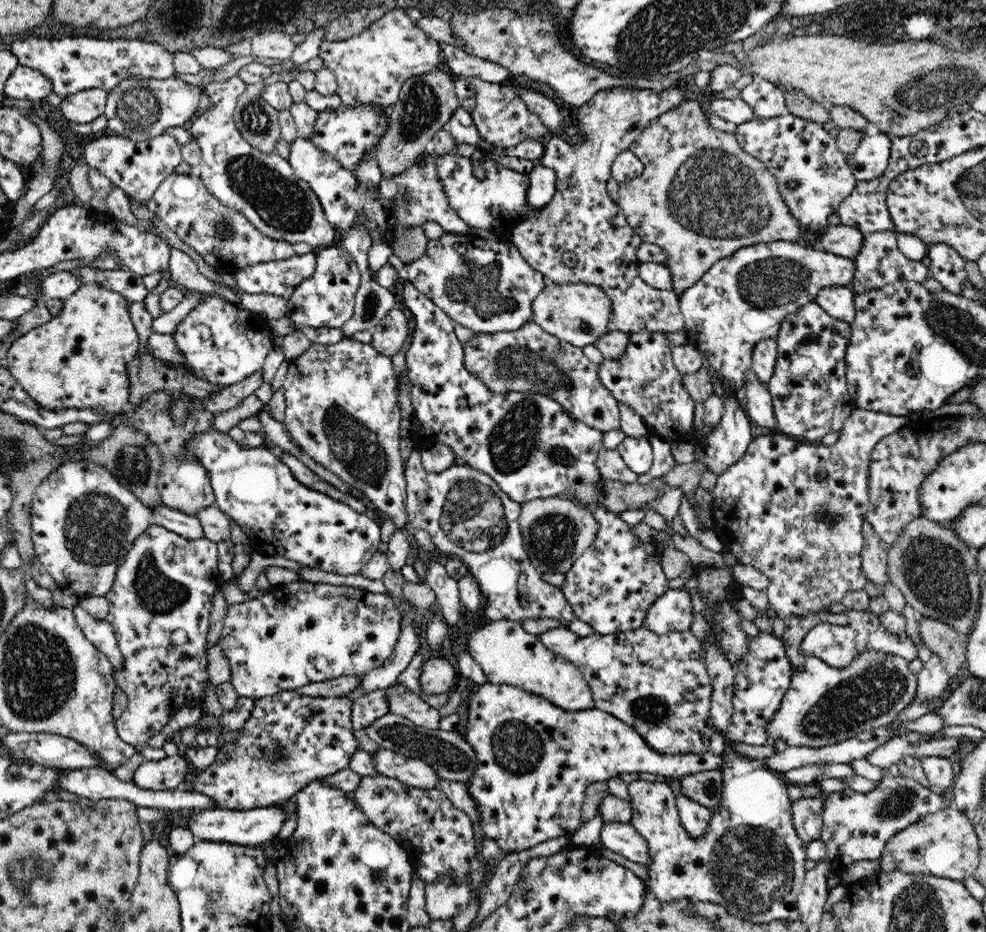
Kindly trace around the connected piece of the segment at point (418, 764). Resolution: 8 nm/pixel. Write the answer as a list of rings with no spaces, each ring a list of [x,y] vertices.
[[[383,748],[376,749],[369,756],[372,757],[375,772],[378,774],[422,789],[438,787],[435,770],[417,758]]]

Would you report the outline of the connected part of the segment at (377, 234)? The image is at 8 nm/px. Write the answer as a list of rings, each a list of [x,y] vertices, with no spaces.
[[[300,138],[291,145],[289,159],[298,178],[310,185],[320,201],[324,217],[332,227],[333,235],[344,240],[348,231],[360,225],[370,235],[373,249],[390,247],[396,231],[412,231],[426,222],[440,224],[448,233],[468,235],[470,228],[462,221],[456,210],[452,209],[448,193],[444,193],[444,181],[440,177],[437,157],[433,152],[423,154],[418,162],[391,177],[383,175],[375,191],[368,191],[360,185],[354,169],[342,165],[332,154],[327,154],[311,140]]]

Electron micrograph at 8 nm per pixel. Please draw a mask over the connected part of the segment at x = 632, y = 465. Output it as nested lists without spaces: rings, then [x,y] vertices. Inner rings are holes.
[[[626,437],[617,446],[626,466],[638,476],[646,474],[653,464],[653,452],[648,437],[630,438]]]

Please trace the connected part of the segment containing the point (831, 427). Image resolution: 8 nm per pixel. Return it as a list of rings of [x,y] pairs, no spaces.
[[[817,302],[788,314],[777,336],[778,357],[774,374],[768,382],[772,395],[777,430],[780,434],[799,439],[800,442],[819,443],[823,436],[840,432],[854,405],[845,379],[845,348],[851,335],[851,325],[832,318]]]

